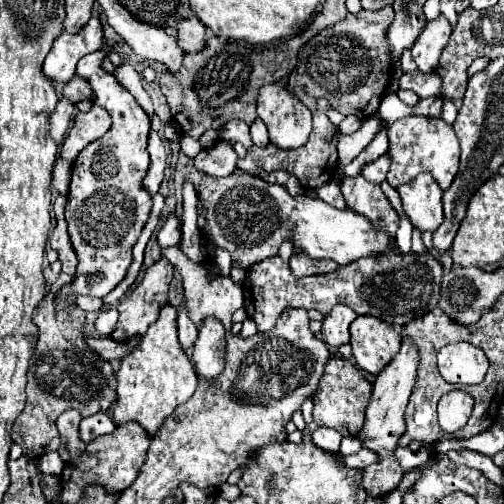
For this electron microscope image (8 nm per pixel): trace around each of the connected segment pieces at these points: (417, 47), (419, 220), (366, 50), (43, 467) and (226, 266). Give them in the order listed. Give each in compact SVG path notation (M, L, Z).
M438 17L426 25L412 47L412 59L416 61L422 73L432 73L438 67L438 59L442 49L450 39L452 27L446 17Z
M420 173L414 181L396 187L402 209L418 231L434 233L442 225L442 189L430 173Z
M382 7L378 11L366 11L346 17L330 27L324 27L316 37L312 37L300 51L294 71L288 77L288 89L314 111L318 97L330 101L330 105L342 115L356 115L360 119L368 117L378 109L378 99L388 89L390 79L390 51L386 41L388 23L394 19L392 7Z
M46 451L46 455L40 457L40 471L46 475L60 475L64 467L64 461L60 459L58 451Z
M220 247L214 249L214 263L220 267L220 271L224 275L230 275L230 265L232 265L232 259L230 259L230 253L222 251Z

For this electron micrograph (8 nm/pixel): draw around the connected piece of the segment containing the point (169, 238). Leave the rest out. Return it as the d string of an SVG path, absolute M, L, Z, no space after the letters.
M172 215L158 231L158 245L162 245L162 247L168 247L168 245L178 247L180 245L180 237L182 237L180 221Z

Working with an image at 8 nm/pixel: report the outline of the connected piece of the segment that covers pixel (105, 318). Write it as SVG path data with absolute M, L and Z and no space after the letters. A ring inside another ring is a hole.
M114 307L104 309L104 311L98 315L98 319L96 319L96 329L98 329L98 333L100 333L102 337L110 335L110 333L114 331L114 327L116 327L116 321L118 321L118 311L116 311Z

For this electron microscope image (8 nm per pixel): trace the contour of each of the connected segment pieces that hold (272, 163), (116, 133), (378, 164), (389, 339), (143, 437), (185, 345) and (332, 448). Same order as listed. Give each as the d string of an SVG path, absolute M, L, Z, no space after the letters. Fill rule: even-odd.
M326 107L324 109L316 109L316 113L312 113L312 133L306 145L292 149L292 151L284 151L280 147L276 147L274 143L270 143L264 149L258 149L256 145L252 149L248 149L244 159L238 159L238 169L246 171L248 175L260 177L260 171L264 169L266 173L276 171L276 169L286 169L288 173L292 173L300 185L304 189L318 189L322 187L322 183L328 183L332 179L332 173L336 169L336 143L338 143L338 127L330 123L330 119L326 117Z
M94 51L78 61L78 75L88 79L88 83L92 85L96 103L106 107L112 117L112 127L102 139L86 145L86 149L82 149L72 163L66 223L72 247L80 261L74 281L64 289L72 299L78 295L104 297L124 279L132 263L132 247L152 209L152 199L142 189L142 179L150 165L150 157L146 151L150 117L116 81L116 77L102 69L100 63L104 57L106 55L102 51ZM90 273L104 273L104 281L90 285Z
M382 155L380 159L376 159L374 163L366 165L362 169L362 175L372 181L372 183L382 183L386 179L386 173L388 173L388 167L390 167L390 159L386 155Z
M360 315L350 325L350 345L356 365L378 375L400 351L400 335L384 321Z
M124 423L118 425L116 431L110 435L102 435L94 441L90 441L84 449L84 453L78 457L76 465L72 465L70 479L62 485L62 503L76 503L82 497L82 489L90 483L102 485L108 493L120 493L126 487L130 487L144 465L146 453L150 447L150 435L138 425L138 423Z
M182 303L182 309L178 313L178 333L180 333L180 345L184 351L188 351L194 341L196 341L196 335L198 335L198 329L196 325L188 319L188 313L186 313L186 307Z
M316 427L310 435L312 443L322 449L322 451L328 451L328 453L338 453L338 445L342 441L342 435L338 431L332 431L332 429L322 429L322 427Z

